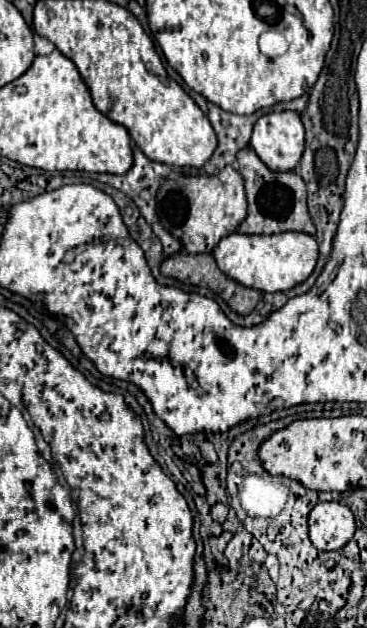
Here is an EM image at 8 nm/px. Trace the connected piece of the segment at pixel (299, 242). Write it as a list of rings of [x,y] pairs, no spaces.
[[[231,233],[213,249],[213,257],[219,269],[241,283],[243,287],[257,289],[261,293],[277,293],[293,289],[303,283],[317,263],[317,241],[305,233],[279,233],[279,235],[241,235]]]

